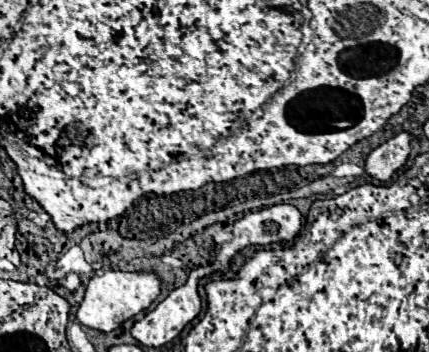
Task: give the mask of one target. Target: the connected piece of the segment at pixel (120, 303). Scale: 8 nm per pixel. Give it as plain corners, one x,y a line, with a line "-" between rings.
105,272
103,276
95,276
89,280
85,298
77,310
77,320
93,330
99,332
113,332
125,320
137,316
139,312
147,310
151,302
159,296
159,278
155,274
129,274
129,272

